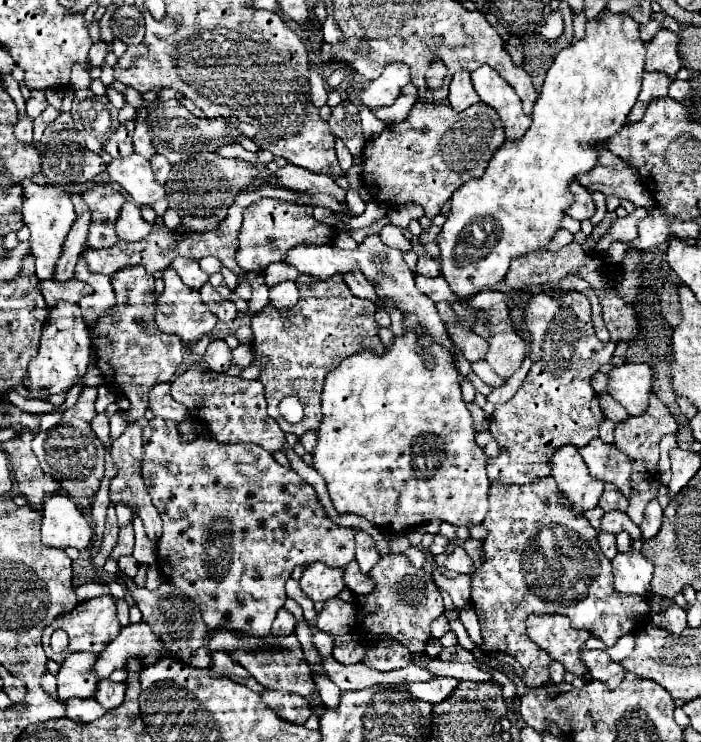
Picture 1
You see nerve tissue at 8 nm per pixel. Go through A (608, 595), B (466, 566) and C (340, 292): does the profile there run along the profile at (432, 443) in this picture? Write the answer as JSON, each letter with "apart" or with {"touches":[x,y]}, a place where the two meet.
{"A":{"touches":[487,503]},"B":"apart","C":{"touches":[335,368]}}

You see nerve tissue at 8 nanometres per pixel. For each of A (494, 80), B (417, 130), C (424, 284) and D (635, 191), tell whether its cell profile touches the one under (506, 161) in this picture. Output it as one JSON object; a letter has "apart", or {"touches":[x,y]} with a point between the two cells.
{"A":{"touches":[524,135]},"B":{"touches":[483,172]},"C":{"touches":[450,287]},"D":{"touches":[595,162]}}

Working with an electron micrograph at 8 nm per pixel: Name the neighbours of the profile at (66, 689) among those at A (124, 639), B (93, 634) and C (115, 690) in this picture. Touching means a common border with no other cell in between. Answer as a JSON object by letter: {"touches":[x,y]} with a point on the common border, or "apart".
{"A":{"touches":[94,668]},"B":{"touches":[84,650]},"C":{"touches":[97,687]}}

